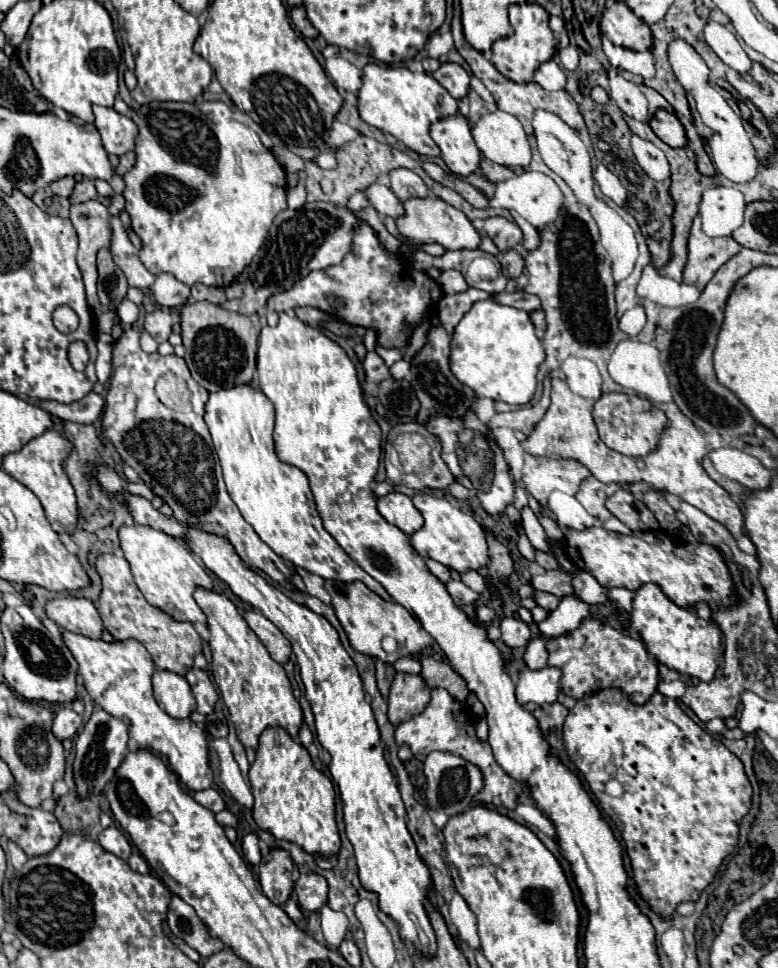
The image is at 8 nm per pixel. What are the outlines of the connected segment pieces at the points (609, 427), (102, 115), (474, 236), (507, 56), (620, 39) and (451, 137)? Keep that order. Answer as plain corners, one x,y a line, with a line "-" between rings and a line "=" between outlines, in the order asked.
623,392
603,394
593,406
593,420
597,424
599,438
611,450
625,456
647,456
649,452
657,450
661,432
667,428
667,416
661,408
651,404
647,398
=
93,106
95,112
95,126
101,134
103,146
109,154
125,154
133,150
133,140
137,136
137,126
129,116
121,116
113,108
=
409,198
403,202
405,214
395,218
399,232
409,238
413,244
419,242
437,242
447,250
463,250
463,248
477,248
481,242
479,232
471,226
463,212
453,208
451,204
443,202
441,198
=
513,4
509,6
509,20
513,26
513,34
507,38
499,38
493,44
493,56
491,64
509,80
513,82
531,82
533,72
539,68
539,64
553,58
557,40
553,38
553,32
549,30
549,14
539,4
=
615,2
601,16
601,32
615,44
629,50
645,52
651,48
651,30
637,18
625,2
=
455,114
431,124
431,138
441,148
441,158
455,176
469,176
479,168
479,150
473,142
469,122

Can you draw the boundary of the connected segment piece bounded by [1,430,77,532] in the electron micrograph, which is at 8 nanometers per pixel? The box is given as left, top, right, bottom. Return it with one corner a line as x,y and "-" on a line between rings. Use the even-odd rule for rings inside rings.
47,430
45,434
27,442
19,452
3,456
3,462
1,462
1,468
7,474
11,474
21,484
25,484
39,498
39,502
45,508
45,516
55,532
73,532
73,528
77,524
75,492
73,492
73,486
63,468
63,462
69,456
69,448
73,448
73,444
69,444
69,440
65,440
65,436
61,436
61,432

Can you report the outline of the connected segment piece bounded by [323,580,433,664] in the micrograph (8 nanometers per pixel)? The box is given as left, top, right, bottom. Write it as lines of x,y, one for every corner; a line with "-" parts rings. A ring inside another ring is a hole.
325,580
323,586
331,596
331,606
335,608
335,614
337,614
351,646
357,652
393,664
401,656
419,654
423,648
427,648
433,642
433,638
429,636
429,632
425,632
425,628
417,620
417,616
413,618
413,614
407,608
403,608
401,604
397,604
393,600
383,600
379,594
369,590
363,582
353,582
347,586
347,584
337,584
337,580
-
385,636
393,636
399,644
399,648
393,654
387,654
381,648
381,640

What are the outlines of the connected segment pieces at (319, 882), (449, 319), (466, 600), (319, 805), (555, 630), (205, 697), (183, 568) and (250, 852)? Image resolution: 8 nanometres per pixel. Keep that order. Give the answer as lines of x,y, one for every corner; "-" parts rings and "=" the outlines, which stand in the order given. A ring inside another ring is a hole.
303,872
295,882
295,894
303,910
317,912
327,902
327,880
315,872
=
469,288
461,294
443,294
443,298
437,304
437,316
439,322
443,324
443,328
453,334
453,328
459,324
459,320
465,316
465,312
473,306
473,302
477,300
485,300
491,298
491,294
477,290
477,288
=
449,580
445,586
447,586
449,594
453,596
455,604
459,604
459,606
473,604
473,602
479,598
479,594
477,594
477,592
473,592
469,586
465,586
461,580
=
265,728
263,734
259,736
259,746
255,750
255,760
249,768
249,782
253,790
253,820
257,822
259,828
271,832
279,840
289,840
299,844
303,850
309,854
321,854
321,856
331,856
337,854
341,840
335,824
335,790
331,780
319,772
313,766
313,760
307,752
307,748
293,740
285,728
=
565,596
559,602
559,606
551,610
549,616
537,626
545,638
563,636
563,634
573,632
573,628
577,628
585,616
589,616
589,604
585,604
583,600
575,596
=
191,668
185,674
185,678
187,678
187,682
193,690
193,696
195,696
195,702
197,702
197,712
201,712
201,714
213,712
213,706
217,702
217,692
215,692
215,686
213,686
209,674
205,670
=
121,526
119,532
121,550
125,554
125,560
131,566
133,578
137,588
143,592
143,596
149,600
149,604
169,612
175,620
183,622
201,622
205,624
205,614
193,600
193,590
197,586
213,588
213,582
205,568
199,564
199,560
193,556
193,552
175,536
163,534
159,530
153,530
149,526
=
247,834
247,836
243,838
241,848
243,848
243,856
245,856
245,860
247,860
251,866
257,866
259,860
261,860
261,852
259,852
259,844
257,844
257,836
255,836
255,834

